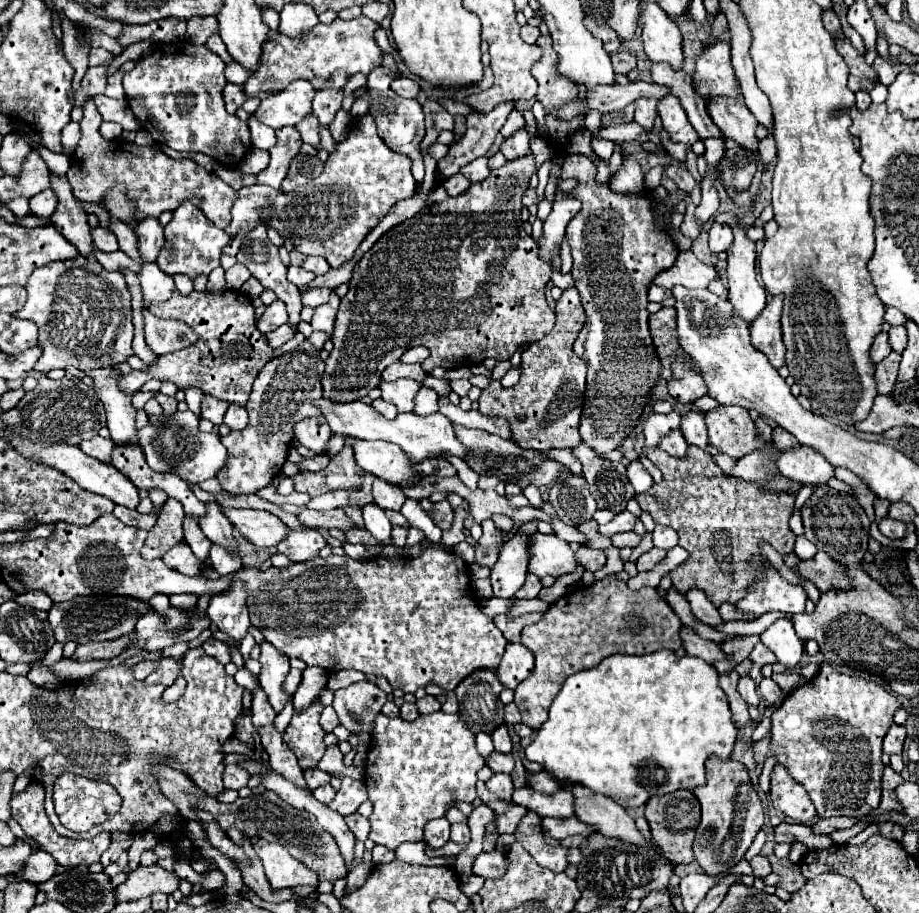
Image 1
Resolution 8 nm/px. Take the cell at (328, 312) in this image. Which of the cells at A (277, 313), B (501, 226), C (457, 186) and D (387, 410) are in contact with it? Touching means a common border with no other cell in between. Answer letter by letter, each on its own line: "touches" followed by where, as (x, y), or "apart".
A: apart
B: touches (335, 316)
C: apart
D: apart

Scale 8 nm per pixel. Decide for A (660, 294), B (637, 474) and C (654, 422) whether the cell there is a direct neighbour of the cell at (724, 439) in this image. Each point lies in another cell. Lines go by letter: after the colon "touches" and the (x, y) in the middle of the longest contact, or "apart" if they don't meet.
A: apart
B: apart
C: apart

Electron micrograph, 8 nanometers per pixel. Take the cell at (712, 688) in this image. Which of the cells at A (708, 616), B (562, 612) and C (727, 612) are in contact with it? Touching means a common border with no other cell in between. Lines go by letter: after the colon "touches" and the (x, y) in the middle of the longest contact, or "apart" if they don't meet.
A: apart
B: touches (596, 666)
C: apart

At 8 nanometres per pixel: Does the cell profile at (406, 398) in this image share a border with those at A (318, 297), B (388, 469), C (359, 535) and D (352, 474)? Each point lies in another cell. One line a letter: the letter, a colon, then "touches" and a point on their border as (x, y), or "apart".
A: apart
B: apart
C: apart
D: apart

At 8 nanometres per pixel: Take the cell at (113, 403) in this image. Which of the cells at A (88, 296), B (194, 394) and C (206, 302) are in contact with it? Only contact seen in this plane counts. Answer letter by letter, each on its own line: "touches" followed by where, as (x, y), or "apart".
A: touches (98, 367)
B: apart
C: touches (121, 387)

